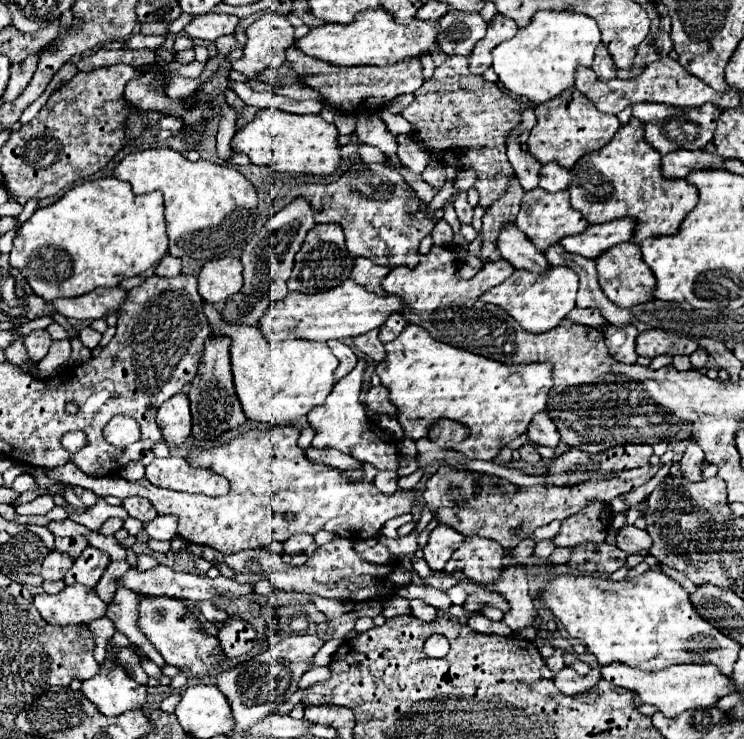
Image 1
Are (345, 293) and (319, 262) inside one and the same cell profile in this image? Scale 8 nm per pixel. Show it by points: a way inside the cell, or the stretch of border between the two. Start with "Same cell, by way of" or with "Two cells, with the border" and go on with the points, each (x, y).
Two cells, with the border (289, 292), (301, 292), (304, 294), (325, 292), (340, 286), (340, 284), (343, 284), (350, 278)

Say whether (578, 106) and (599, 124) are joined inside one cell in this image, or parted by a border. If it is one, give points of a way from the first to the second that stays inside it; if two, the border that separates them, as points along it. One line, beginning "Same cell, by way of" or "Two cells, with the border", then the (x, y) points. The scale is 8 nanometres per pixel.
Same cell, by way of (584, 121)

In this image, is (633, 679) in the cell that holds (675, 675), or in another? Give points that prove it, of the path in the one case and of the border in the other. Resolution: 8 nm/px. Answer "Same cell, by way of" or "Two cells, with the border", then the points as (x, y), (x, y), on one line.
Same cell, by way of (654, 687)

